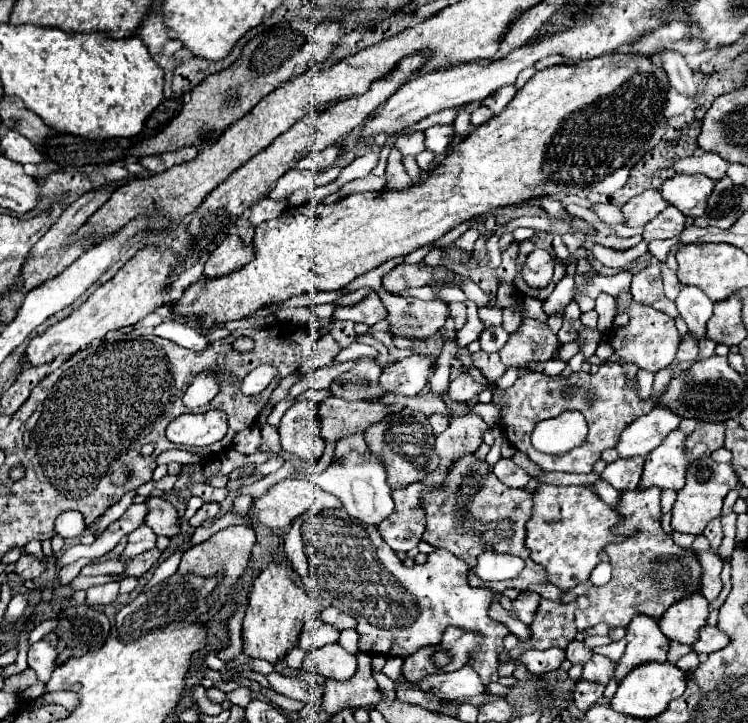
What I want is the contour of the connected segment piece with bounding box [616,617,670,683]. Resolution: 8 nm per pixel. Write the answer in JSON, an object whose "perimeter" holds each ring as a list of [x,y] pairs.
{"perimeter":[[[636,617],[628,625],[626,635],[626,651],[616,663],[616,681],[622,683],[622,679],[638,665],[644,665],[648,661],[666,661],[668,645],[666,637],[662,637],[662,631],[658,629],[658,623],[652,617]]]}

